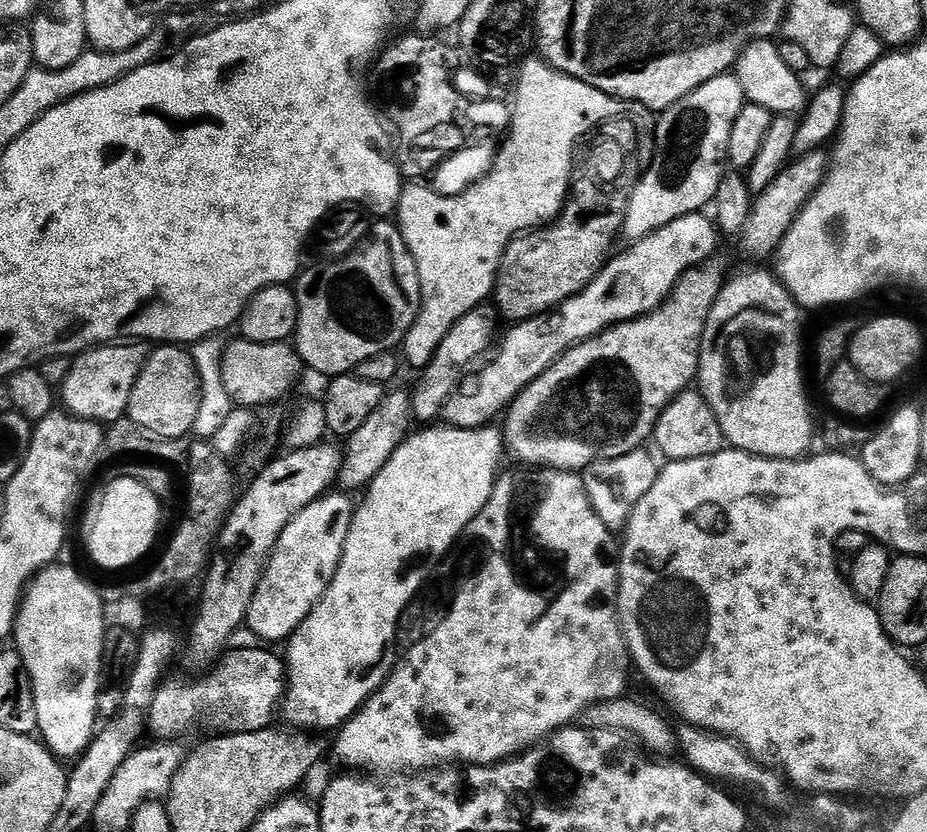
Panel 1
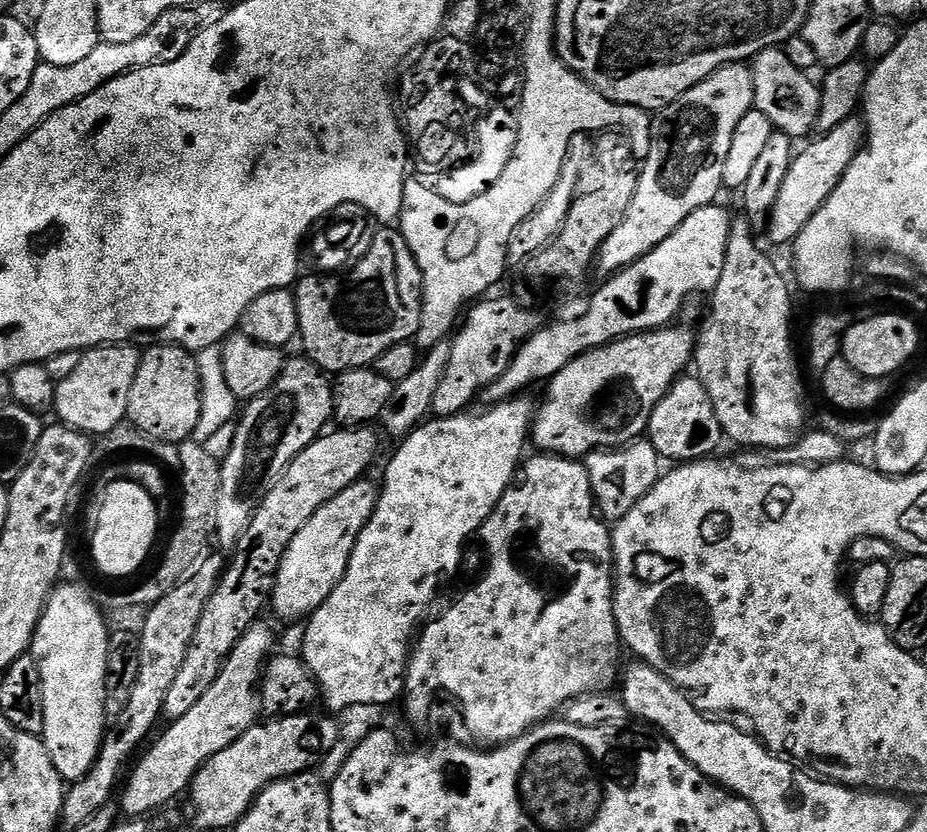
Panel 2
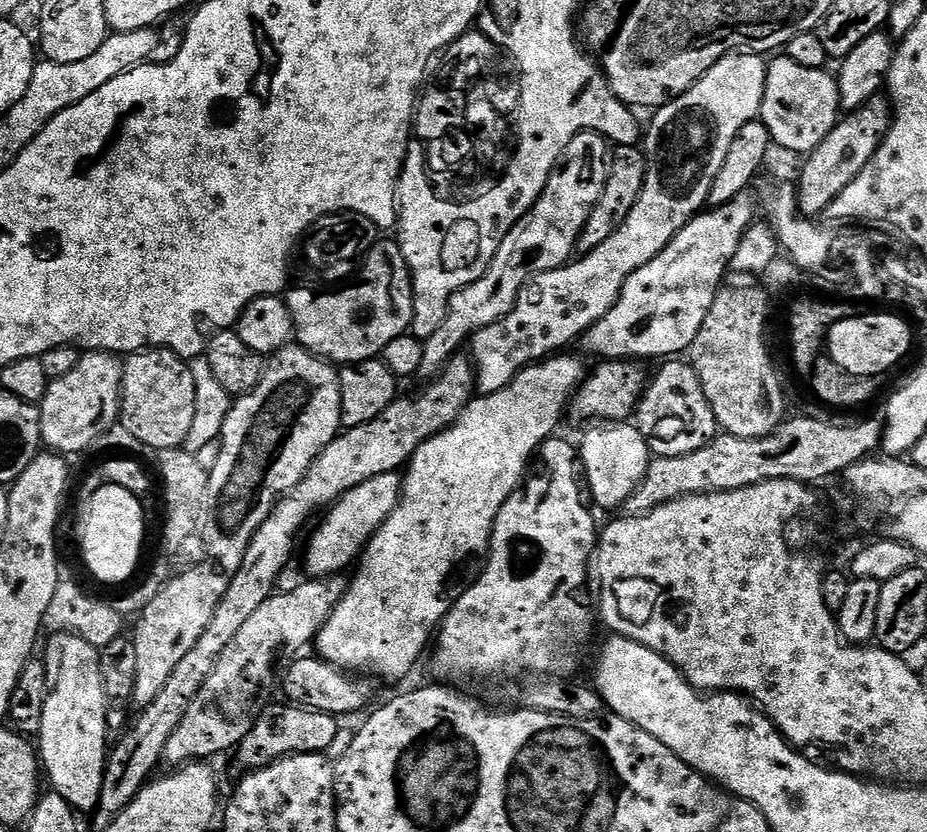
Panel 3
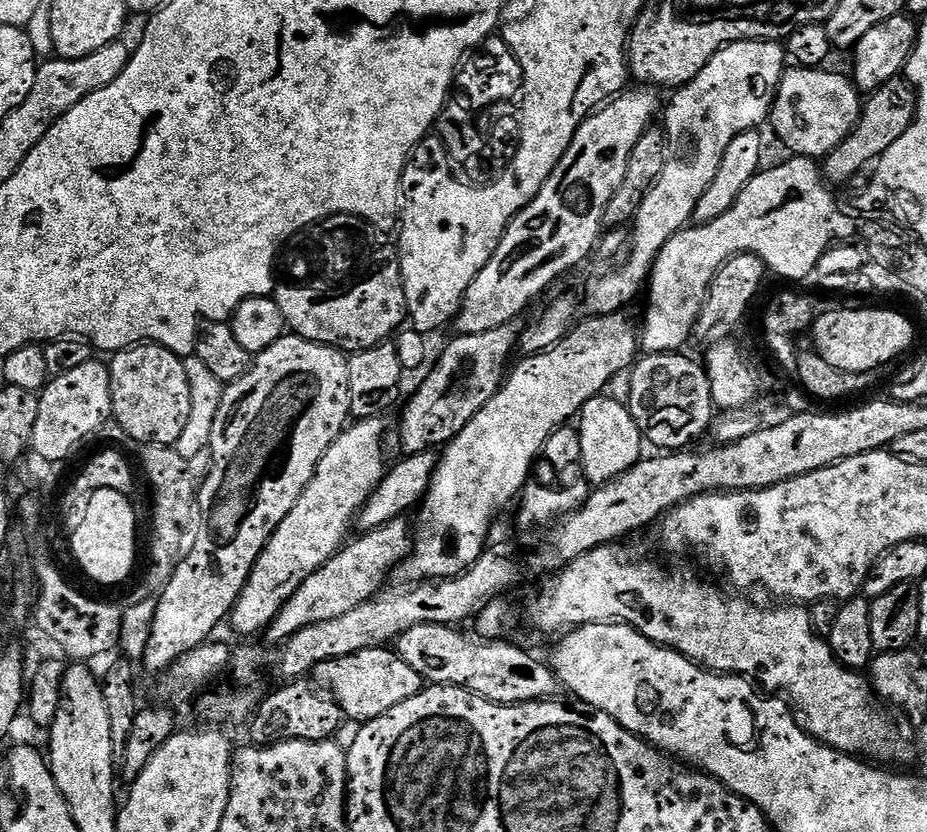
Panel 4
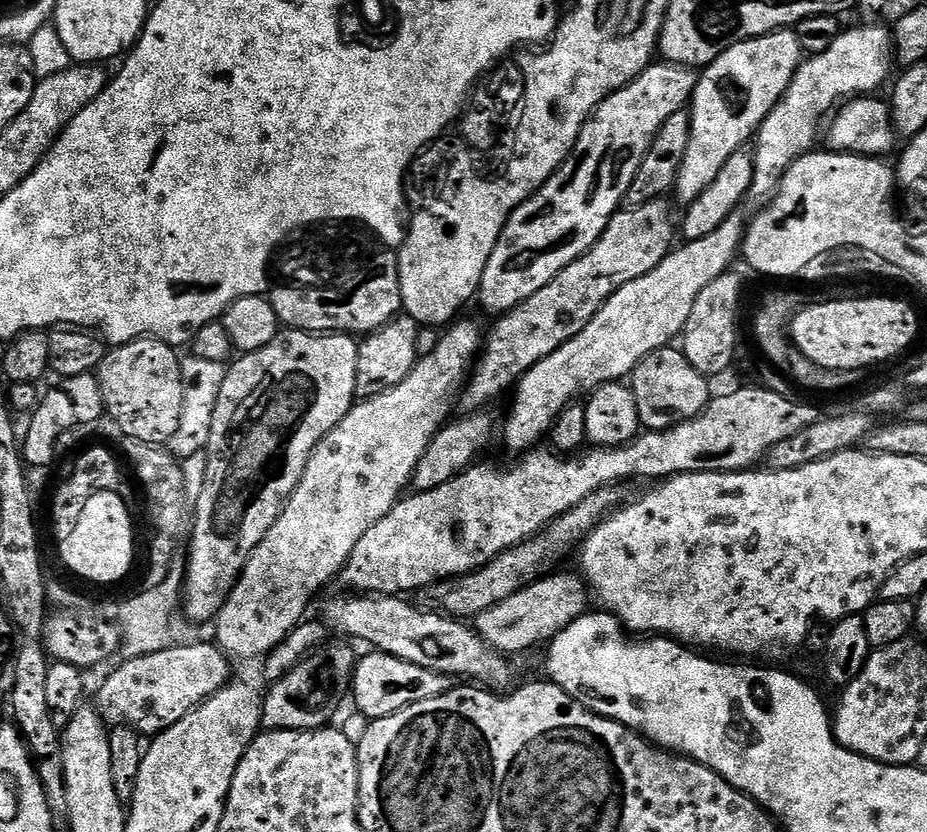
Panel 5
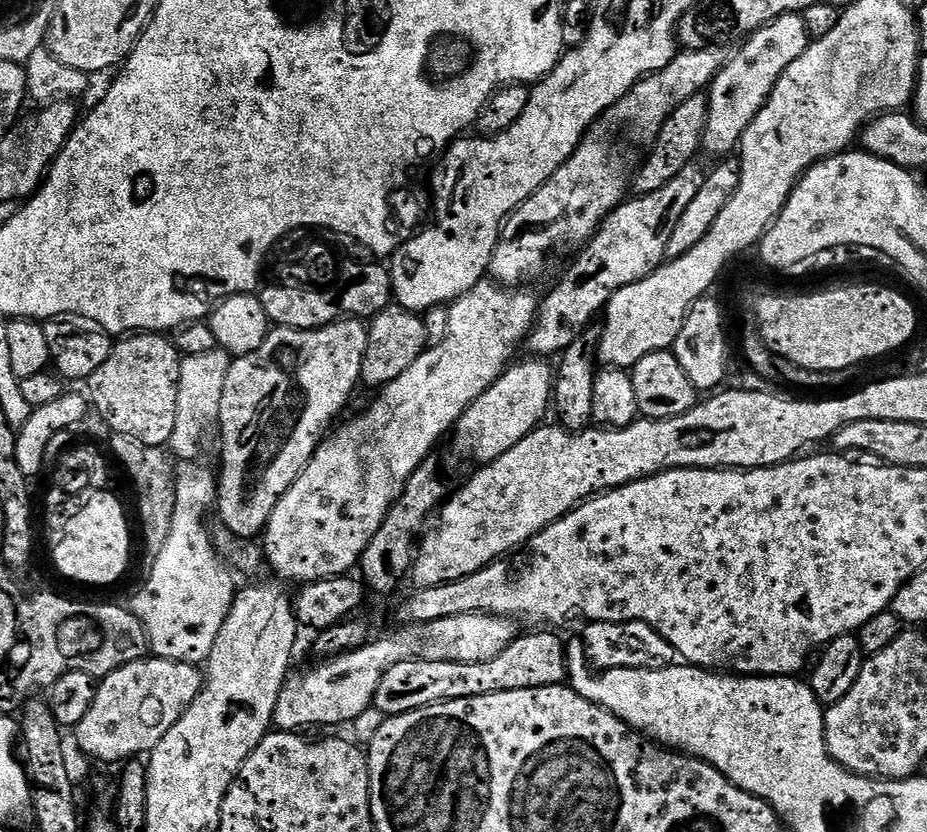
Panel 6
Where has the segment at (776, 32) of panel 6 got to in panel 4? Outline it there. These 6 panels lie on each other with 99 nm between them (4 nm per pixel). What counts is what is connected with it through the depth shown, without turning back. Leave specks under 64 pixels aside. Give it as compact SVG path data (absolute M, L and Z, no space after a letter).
M739 40L738 42L734 42L733 44L726 45L721 52L719 52L718 54L714 54L714 58L710 58L710 62L708 63L708 65L706 65L706 67L704 67L704 69L700 71L699 74L697 74L697 76L694 77L691 82L689 82L688 84L685 84L683 88L675 89L673 96L676 96L676 97L674 97L673 100L669 102L669 104L667 101L666 107L663 109L663 112L662 112L662 120L664 116L664 124L662 123L662 131L666 137L666 152L667 152L667 156L664 161L664 169L662 170L662 174L658 178L658 182L654 182L652 184L652 188L646 194L646 198L642 198L642 206L638 206L638 210L636 211L636 218L635 220L632 221L630 225L630 231L632 231L632 236L630 232L630 247L627 249L627 252L626 252L626 257L628 256L628 261L626 261L625 264L621 266L621 268L616 268L613 270L613 272L606 273L605 276L594 277L593 280L590 281L588 284L588 308L590 310L589 313L591 313L592 316L614 316L614 315L623 313L625 311L624 307L626 307L627 304L630 303L631 300L634 299L635 296L639 294L639 292L641 295L641 293L645 291L648 278L649 276L652 275L652 264L658 258L658 254L662 250L662 246L666 246L666 242L670 242L670 238L674 234L678 234L684 228L689 227L690 221L692 220L692 215L694 214L694 210L698 206L698 198L702 198L702 194L706 194L706 186L710 186L710 182L714 182L714 174L718 174L718 165L722 162L722 154L726 154L726 146L730 146L730 142L734 142L734 138L740 132L751 132L753 130L759 129L761 127L759 124L762 123L763 120L765 123L765 121L767 121L769 117L771 117L772 103L774 103L776 100L776 91L778 90L778 86L780 85L780 80L784 77L785 71L786 71L786 48L783 43L777 42L775 40Z

